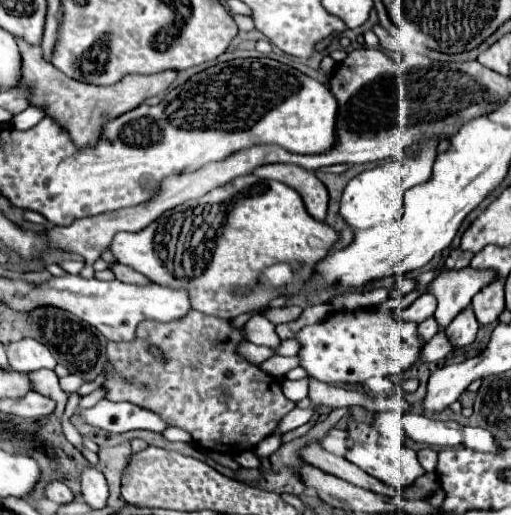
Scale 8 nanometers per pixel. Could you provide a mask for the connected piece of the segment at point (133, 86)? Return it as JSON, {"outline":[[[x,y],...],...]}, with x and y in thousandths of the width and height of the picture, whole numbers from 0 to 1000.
{"outline":[[[31,72],[31,83],[43,107],[43,157],[35,161],[35,169],[55,169],[55,200],[67,208],[82,208],[94,227],[110,231],[117,247],[137,262],[145,282],[157,289],[180,285],[188,282],[188,274],[196,274],[207,235],[227,231],[227,223],[235,227],[239,219],[250,219],[278,204],[282,192],[325,177],[329,165],[344,153],[344,138],[317,138],[305,146],[247,146],[239,157],[215,169],[172,165],[133,153],[125,142],[117,142],[102,122],[86,115],[78,87],[55,87],[39,72]]]}

